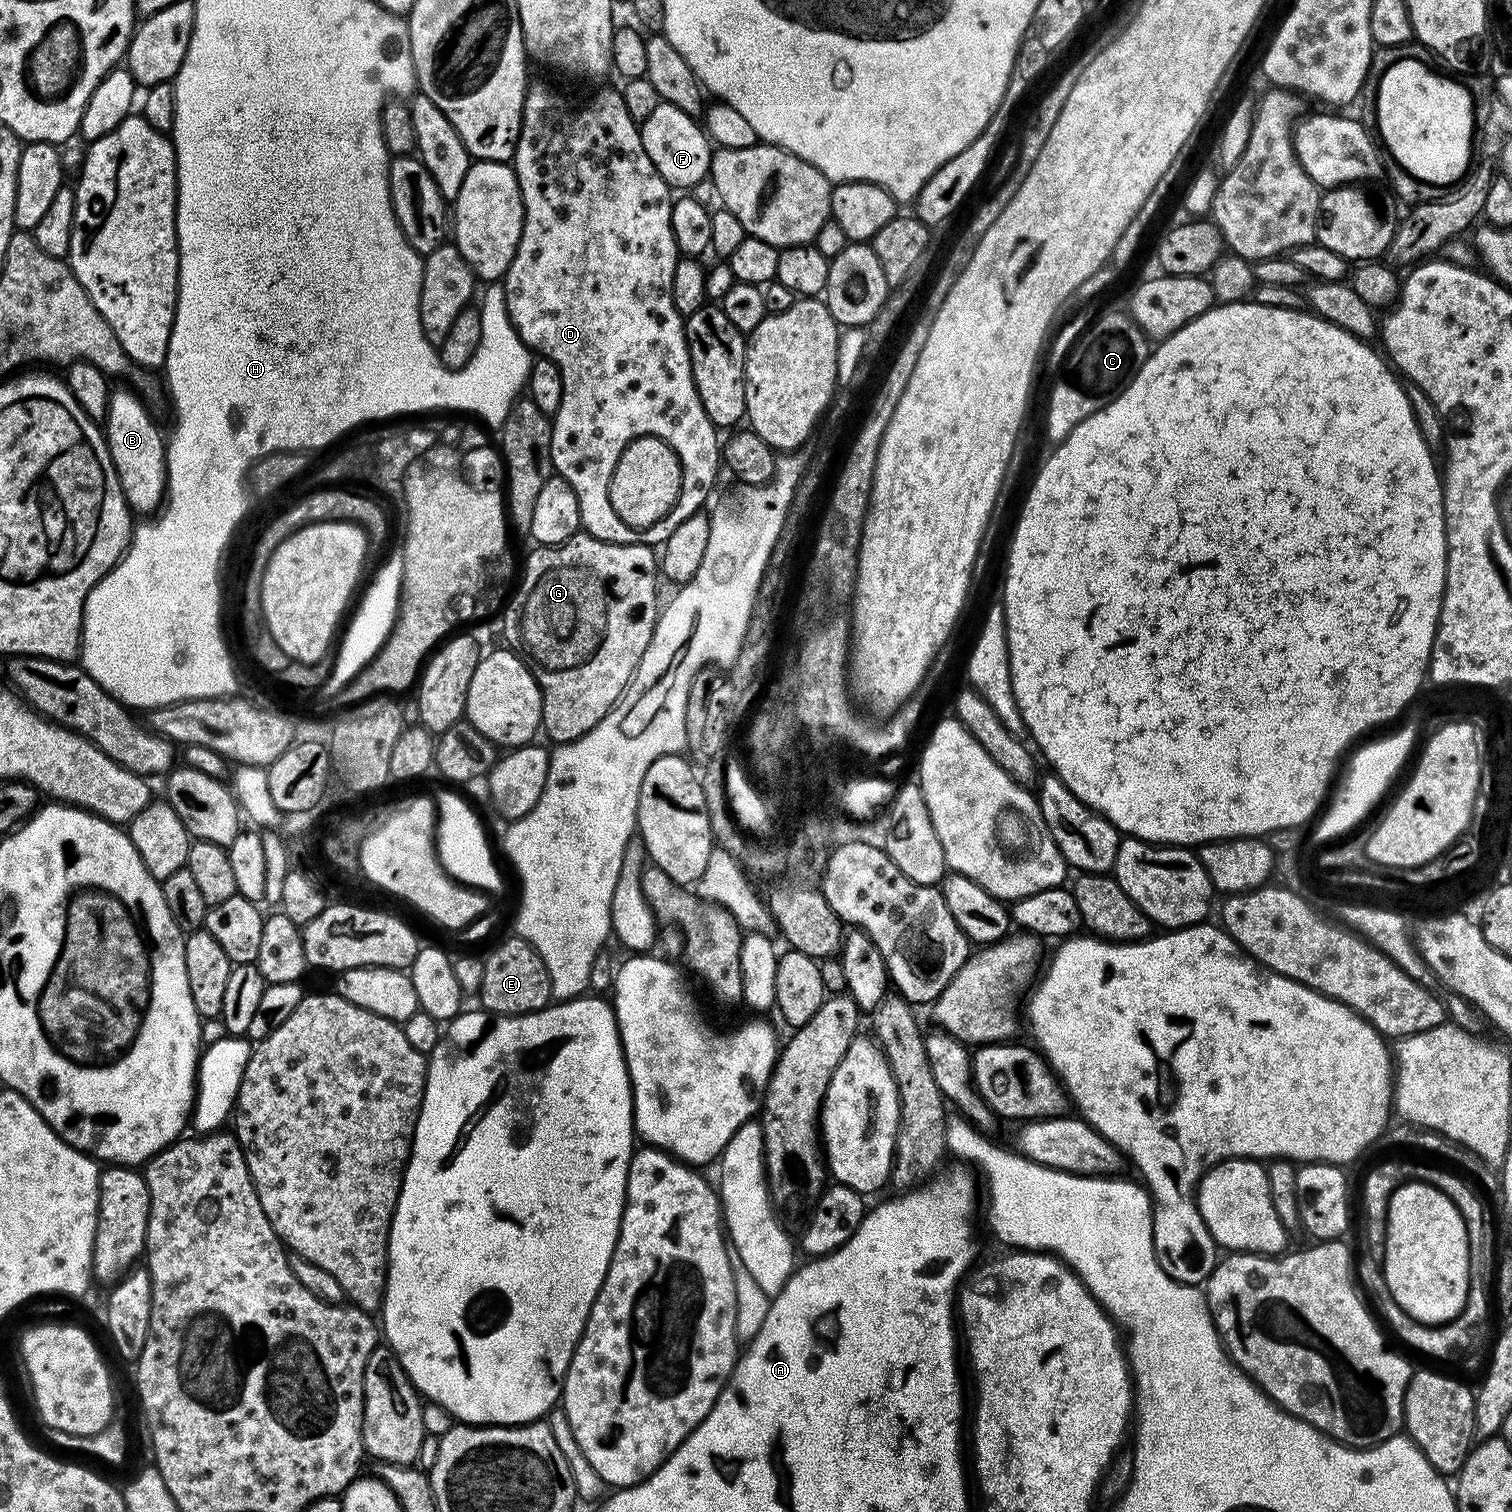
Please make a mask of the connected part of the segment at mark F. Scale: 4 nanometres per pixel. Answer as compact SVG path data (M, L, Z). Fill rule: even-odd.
M661 103L640 125L642 146L654 162L654 170L668 185L676 190L692 190L695 184L705 183L712 166L713 145L703 127L698 125L697 117L678 110L678 106Z

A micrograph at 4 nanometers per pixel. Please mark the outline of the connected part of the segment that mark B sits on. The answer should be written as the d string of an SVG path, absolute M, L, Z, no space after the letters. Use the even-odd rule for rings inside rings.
M120 388L116 392L115 389L108 398L102 431L108 441L108 453L120 479L129 509L136 514L152 514L161 507L166 496L166 436L165 433L160 433L160 428L152 421L147 406L139 399L143 400L135 391L127 392L126 389Z

